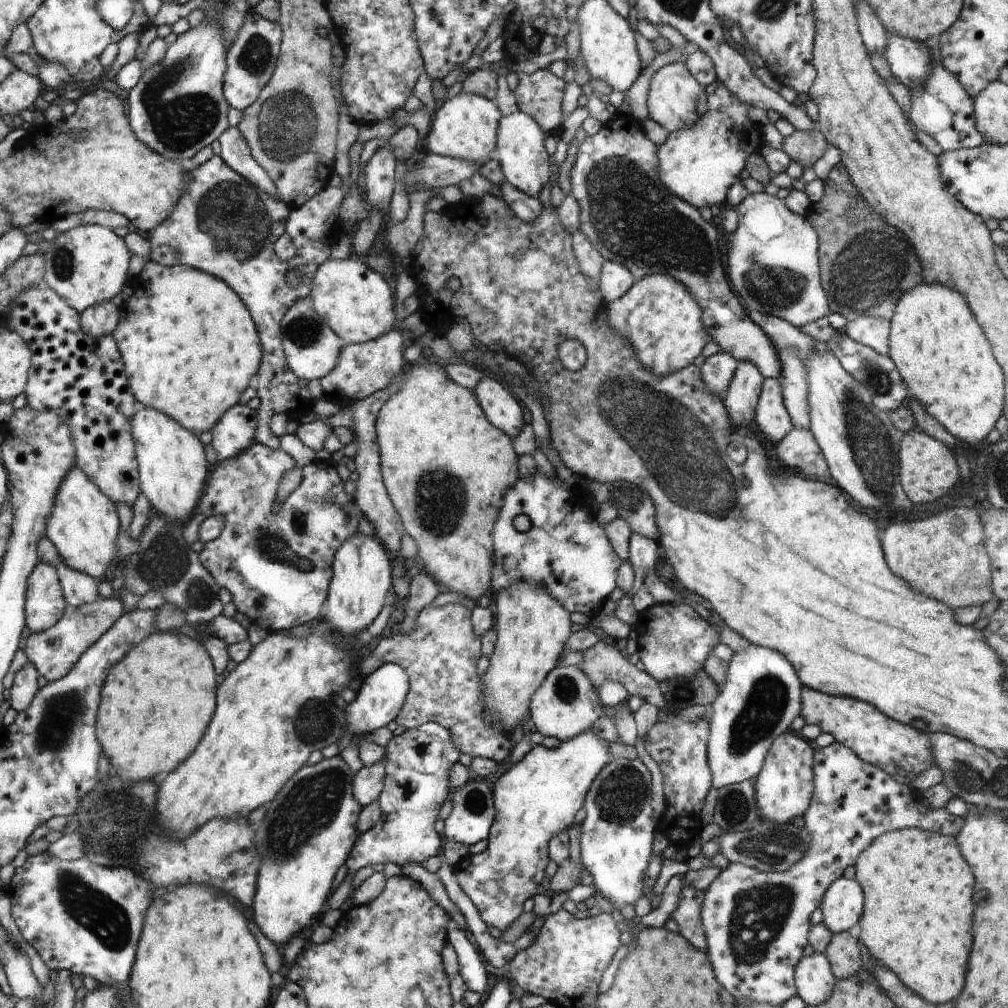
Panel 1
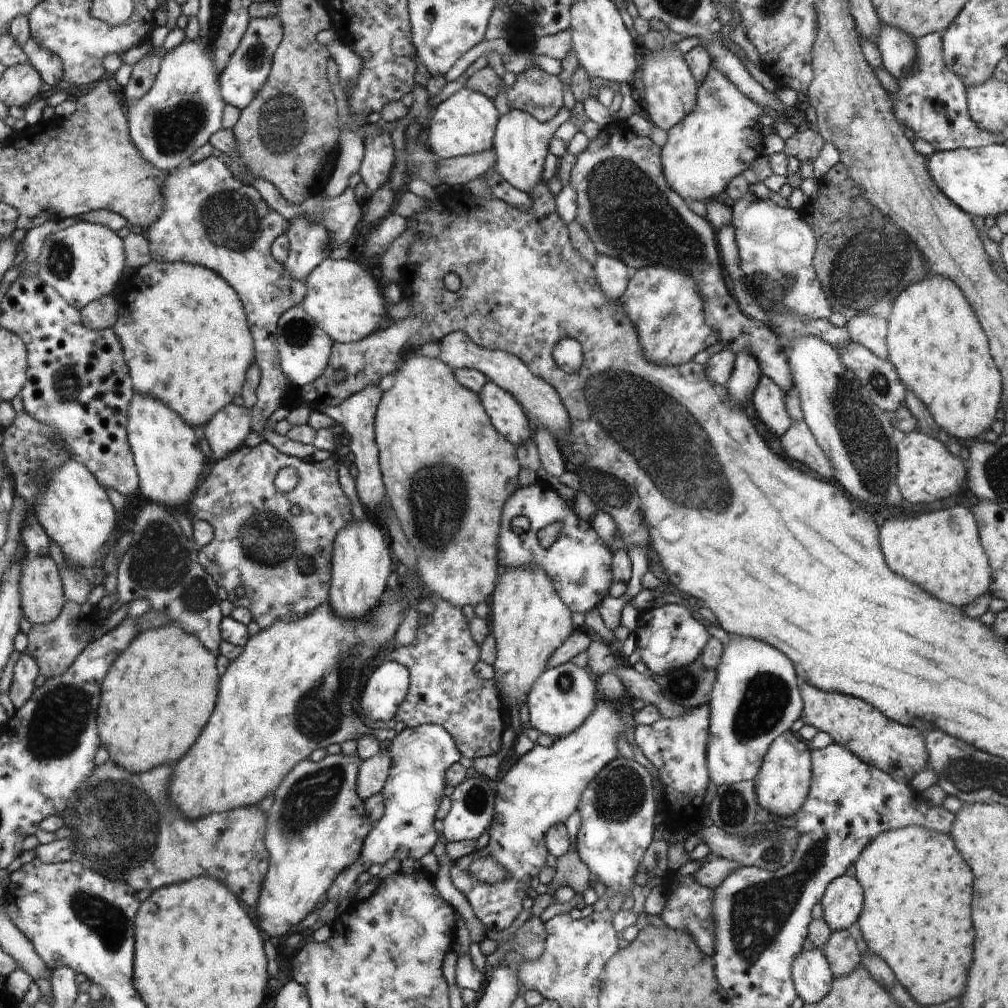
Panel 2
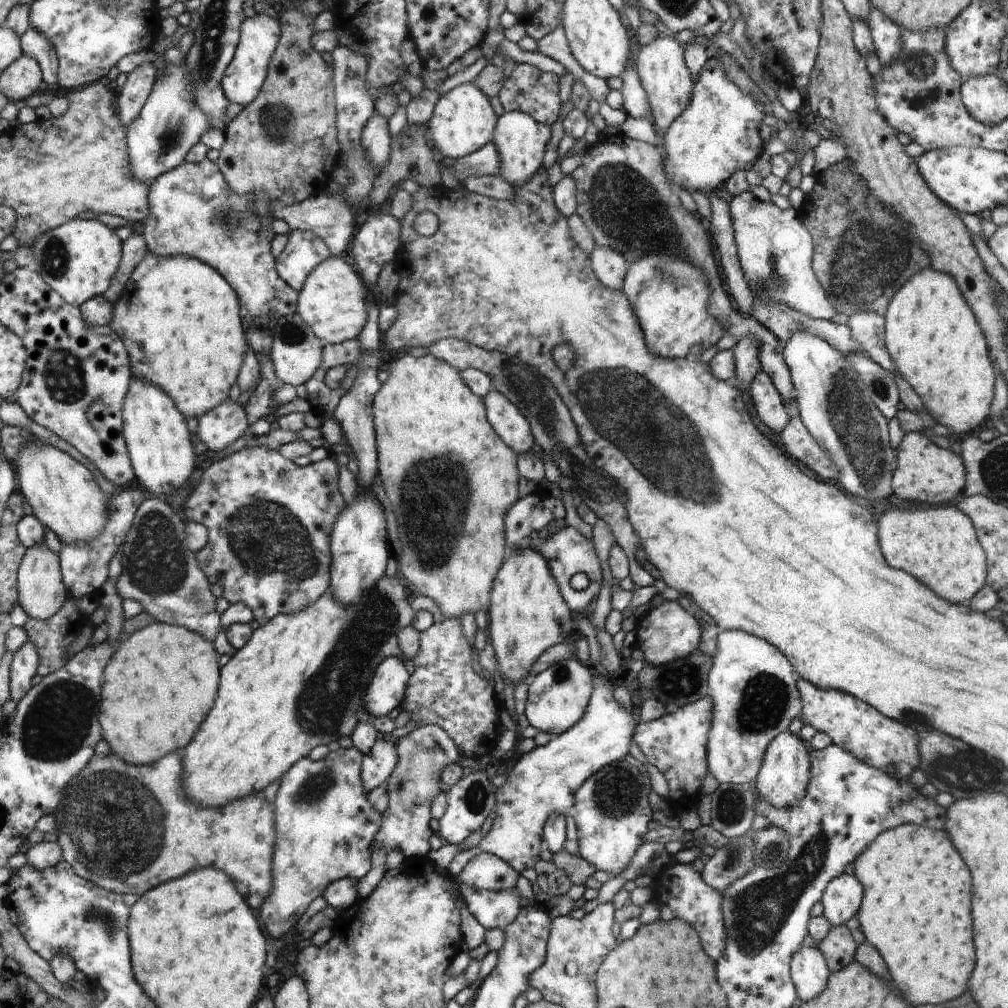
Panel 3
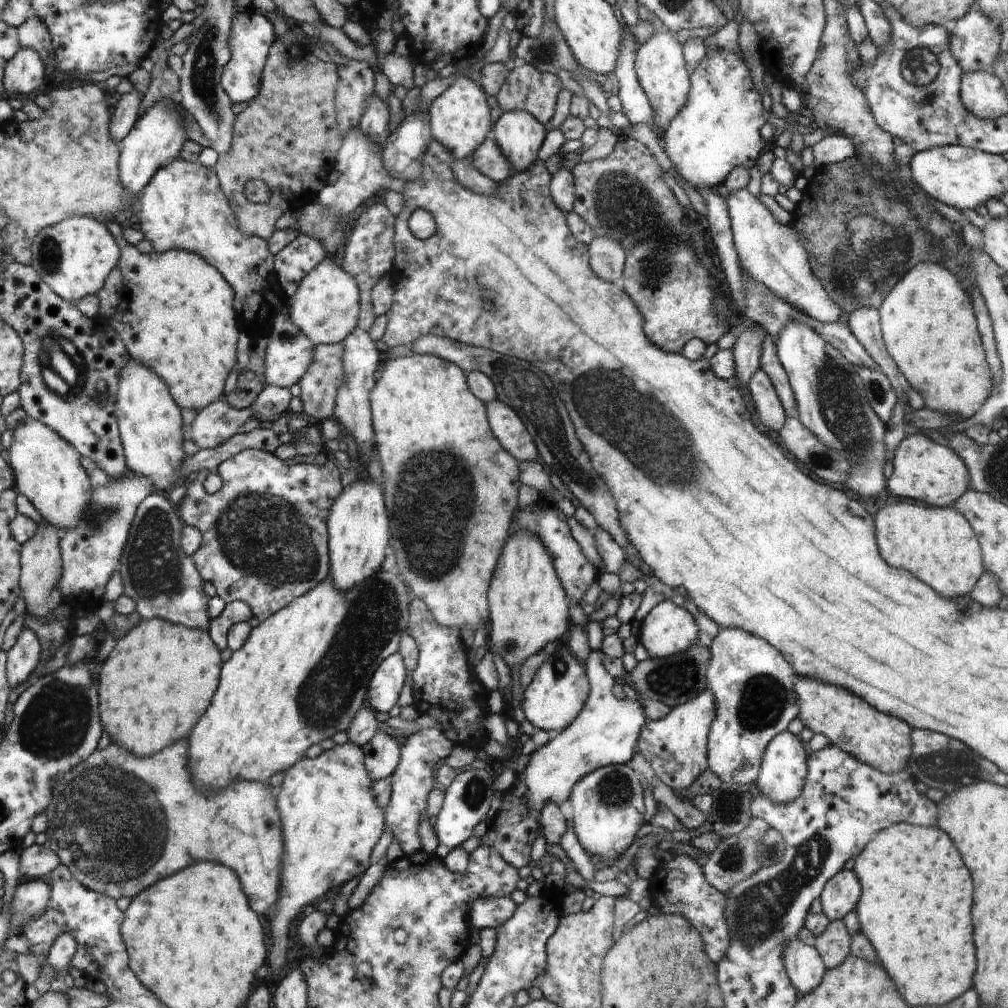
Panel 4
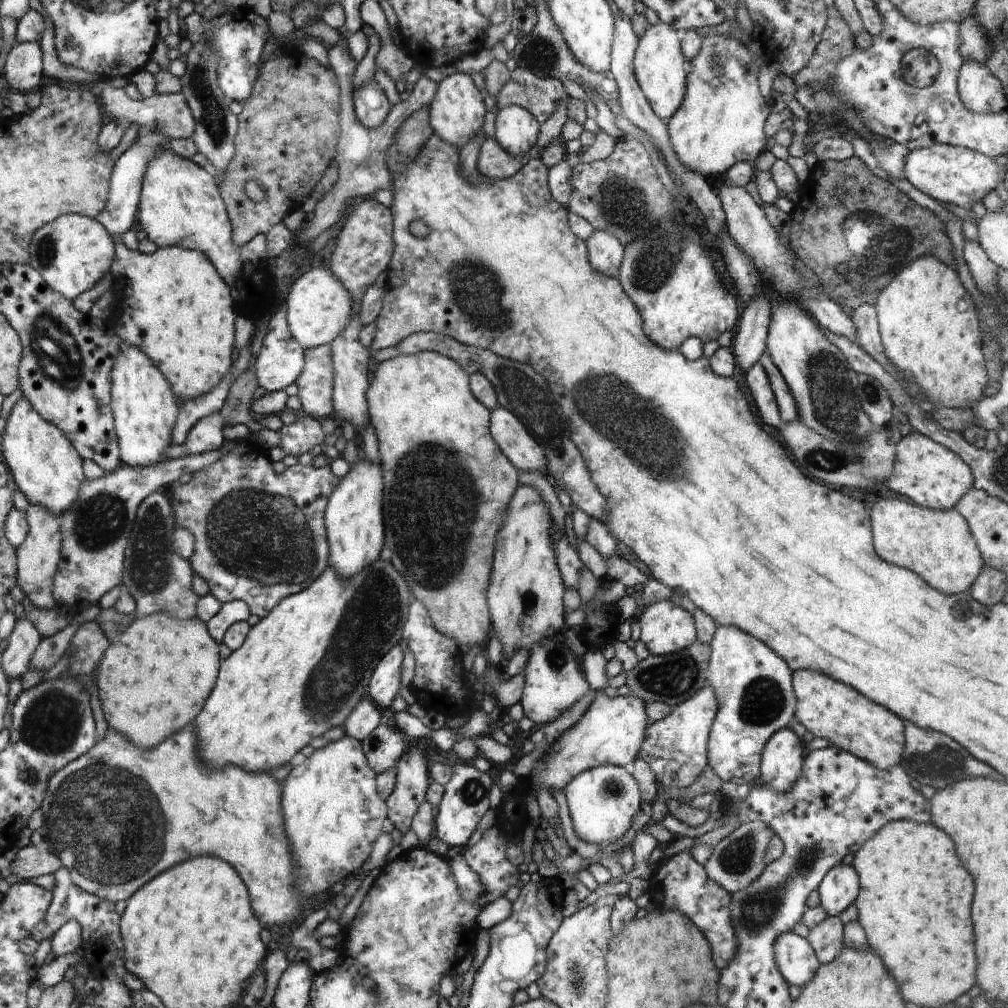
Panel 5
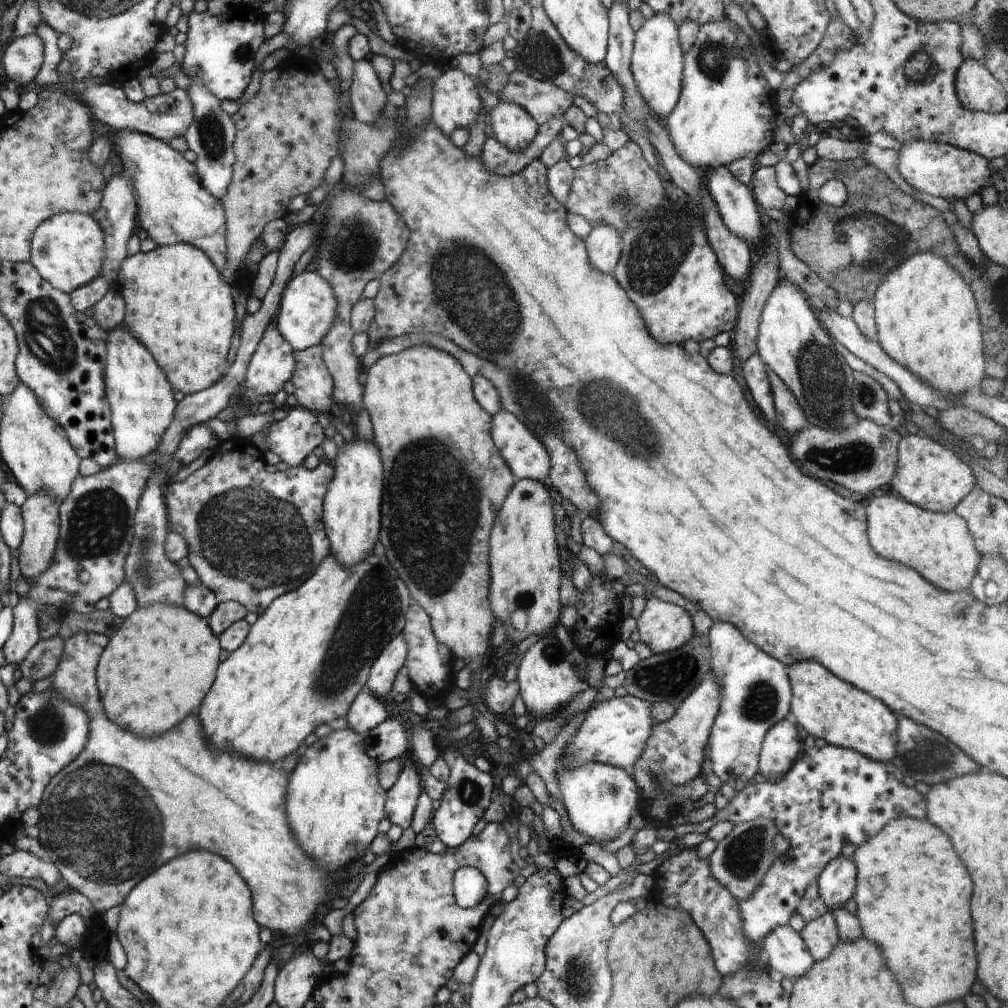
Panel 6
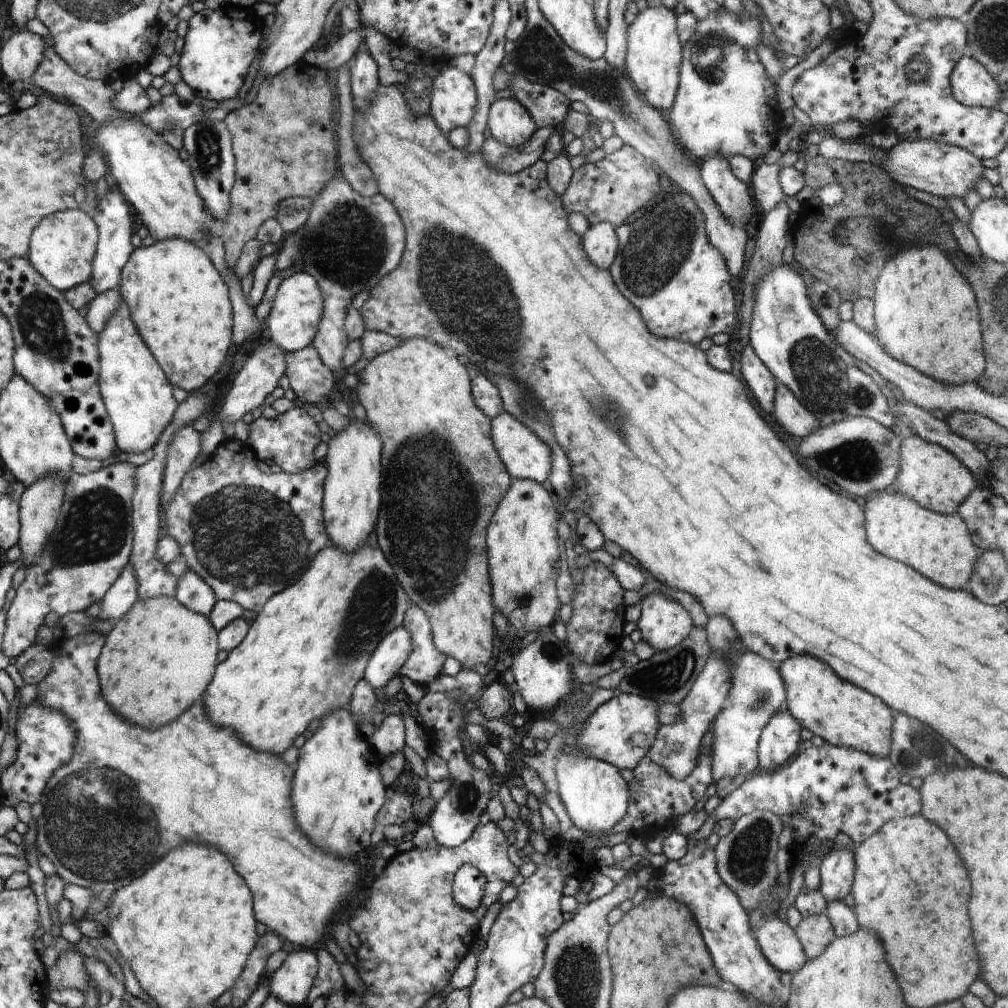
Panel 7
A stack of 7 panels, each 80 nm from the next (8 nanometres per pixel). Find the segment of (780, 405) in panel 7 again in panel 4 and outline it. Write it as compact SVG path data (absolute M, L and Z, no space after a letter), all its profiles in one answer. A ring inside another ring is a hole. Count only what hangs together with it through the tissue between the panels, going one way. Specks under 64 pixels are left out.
M767 332L763 334L762 352L761 352L761 369L769 375L777 395L781 399L783 408L788 417L789 412L794 410L796 396L793 391L789 376L779 359L777 344L773 341L771 335Z

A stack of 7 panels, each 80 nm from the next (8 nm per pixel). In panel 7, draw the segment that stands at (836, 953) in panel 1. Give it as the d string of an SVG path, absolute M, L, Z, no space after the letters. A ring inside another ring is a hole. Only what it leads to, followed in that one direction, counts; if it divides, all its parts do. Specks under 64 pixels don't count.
M826 914L803 918L796 927L797 937L804 945L806 956L816 958L837 937Z

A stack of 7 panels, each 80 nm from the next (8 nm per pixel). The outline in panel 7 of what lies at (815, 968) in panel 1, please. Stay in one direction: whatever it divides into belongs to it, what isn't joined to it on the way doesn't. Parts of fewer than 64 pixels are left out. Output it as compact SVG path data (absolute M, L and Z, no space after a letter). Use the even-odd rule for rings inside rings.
M758 920L756 930L752 932L769 963L781 974L798 972L808 960L796 930L791 928L786 920Z

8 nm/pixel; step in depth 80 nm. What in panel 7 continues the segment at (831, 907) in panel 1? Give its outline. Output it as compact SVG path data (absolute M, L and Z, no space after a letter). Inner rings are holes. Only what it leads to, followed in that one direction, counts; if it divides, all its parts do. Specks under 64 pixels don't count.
M832 848L819 864L821 883L819 891L829 903L843 901L851 893L855 875L855 853Z

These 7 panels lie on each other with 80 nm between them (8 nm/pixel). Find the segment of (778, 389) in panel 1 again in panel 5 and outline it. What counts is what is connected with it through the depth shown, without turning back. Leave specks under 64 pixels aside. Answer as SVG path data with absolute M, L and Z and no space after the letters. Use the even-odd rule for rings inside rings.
M760 361L754 363L746 372L746 380L762 420L770 426L779 428L783 426L780 408L769 381L769 375Z

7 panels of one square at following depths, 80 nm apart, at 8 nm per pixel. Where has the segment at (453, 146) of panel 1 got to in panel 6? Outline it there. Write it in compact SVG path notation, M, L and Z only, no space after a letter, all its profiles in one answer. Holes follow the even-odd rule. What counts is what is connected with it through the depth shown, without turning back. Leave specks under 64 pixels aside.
M453 65L433 83L431 122L450 137L456 128L470 128L482 108L474 80Z

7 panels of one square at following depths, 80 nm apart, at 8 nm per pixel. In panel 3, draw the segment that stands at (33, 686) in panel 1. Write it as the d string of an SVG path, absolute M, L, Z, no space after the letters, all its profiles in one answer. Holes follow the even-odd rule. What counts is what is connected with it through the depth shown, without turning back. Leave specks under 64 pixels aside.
M28 640L23 648L14 653L10 667L9 689L11 698L18 704L32 688L32 678L37 674L39 656L37 648Z

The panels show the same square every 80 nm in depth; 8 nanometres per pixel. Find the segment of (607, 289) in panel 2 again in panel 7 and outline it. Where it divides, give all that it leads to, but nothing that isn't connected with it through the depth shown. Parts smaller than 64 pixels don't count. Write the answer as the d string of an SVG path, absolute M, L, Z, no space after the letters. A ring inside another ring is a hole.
M606 221L594 223L583 237L586 252L590 252L590 260L594 260L594 264L602 264L602 268L610 268L619 247L615 228Z

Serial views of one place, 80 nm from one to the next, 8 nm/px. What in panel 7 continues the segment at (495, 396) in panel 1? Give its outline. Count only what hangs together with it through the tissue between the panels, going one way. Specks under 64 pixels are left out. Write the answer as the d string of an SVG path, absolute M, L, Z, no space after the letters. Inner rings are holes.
M504 410L492 419L492 437L493 444L510 476L515 479L535 480L541 485L547 485L553 468L553 457L549 445L538 438L537 433L532 434L530 428Z

